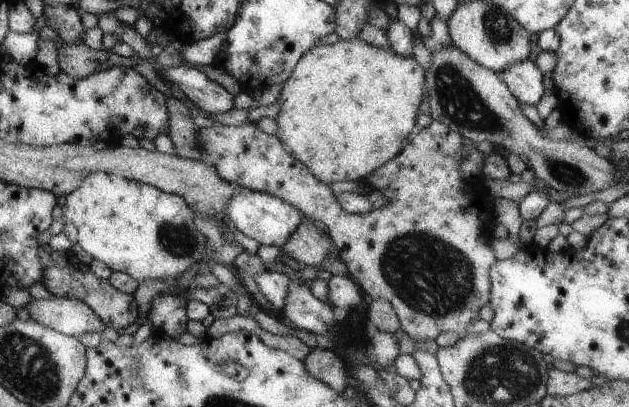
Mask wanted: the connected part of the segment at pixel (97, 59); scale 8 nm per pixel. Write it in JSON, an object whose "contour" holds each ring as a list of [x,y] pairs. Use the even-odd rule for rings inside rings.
{"contour":[[[84,43],[65,44],[57,47],[59,67],[75,79],[110,68],[110,54],[105,49],[91,49]]]}

